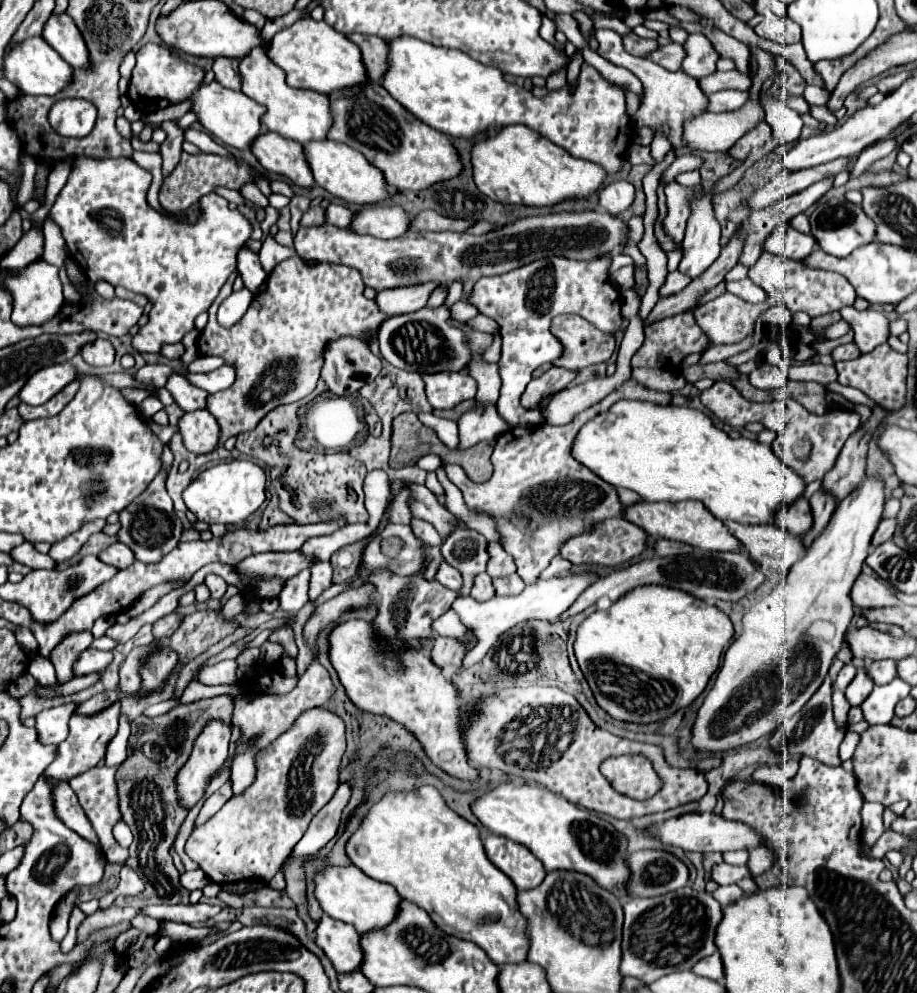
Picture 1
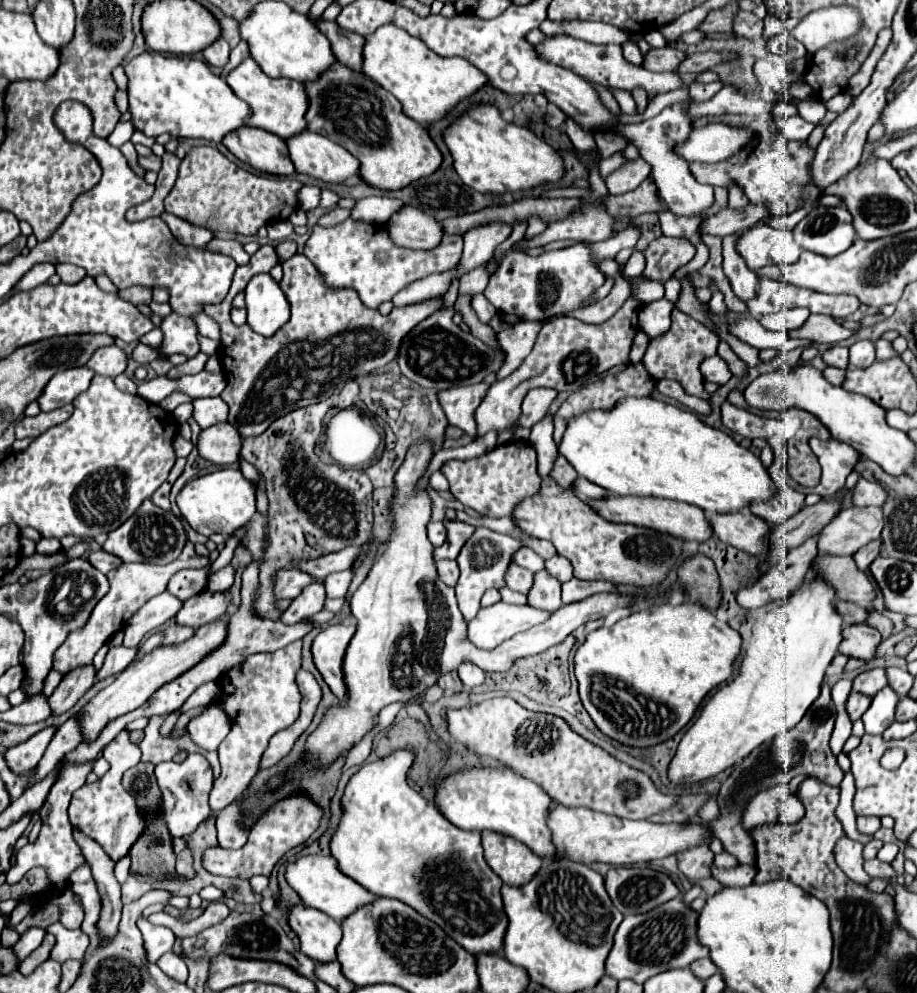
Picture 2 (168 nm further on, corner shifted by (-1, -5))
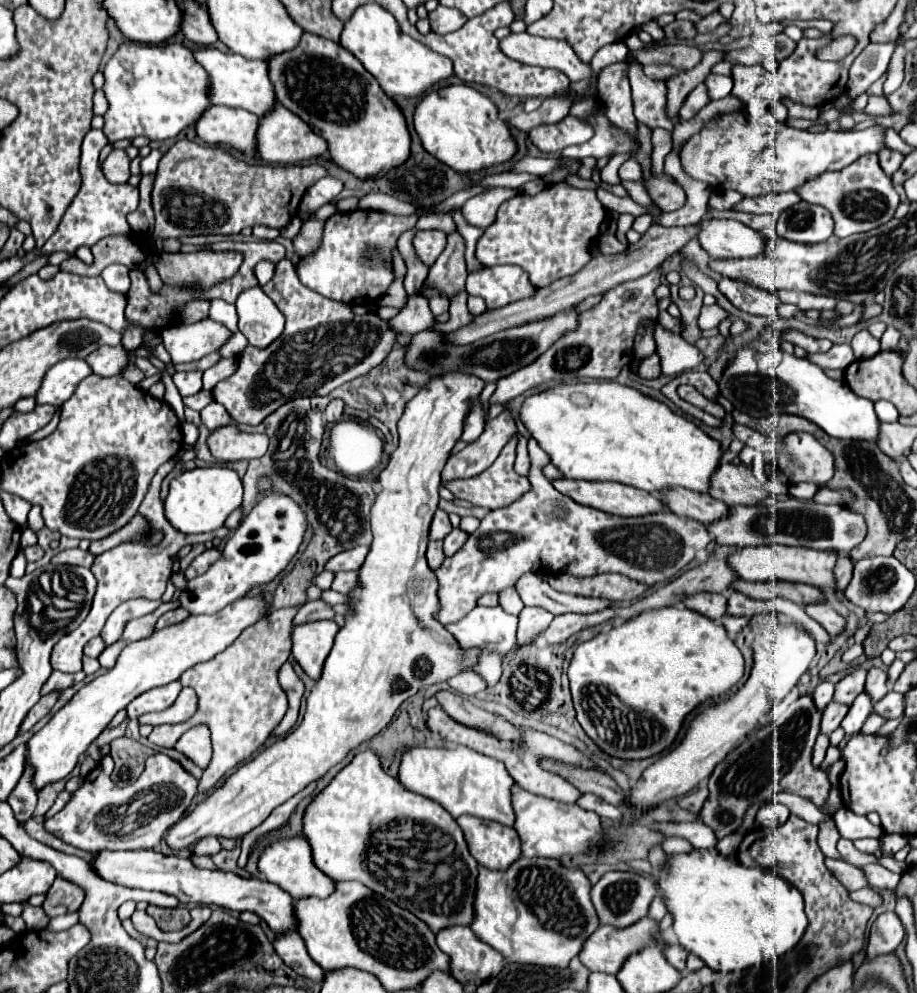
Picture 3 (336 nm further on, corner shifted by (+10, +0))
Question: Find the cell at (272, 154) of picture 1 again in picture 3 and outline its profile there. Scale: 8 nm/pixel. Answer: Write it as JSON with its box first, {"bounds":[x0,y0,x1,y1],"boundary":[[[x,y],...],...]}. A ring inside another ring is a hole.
{"bounds":[197,106,261,158],"boundary":[[[211,106],[199,118],[197,136],[211,146],[231,146],[245,156],[261,158],[257,148],[259,118],[247,110],[233,110],[227,106]]]}

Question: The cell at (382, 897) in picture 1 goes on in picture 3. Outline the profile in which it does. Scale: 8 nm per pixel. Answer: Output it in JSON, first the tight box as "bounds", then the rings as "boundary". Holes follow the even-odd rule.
{"bounds":[259,838,335,900],"boundary":[[[289,838],[289,840],[277,840],[259,858],[259,870],[265,880],[277,884],[279,888],[287,890],[295,900],[299,898],[327,898],[335,892],[335,882],[325,876],[315,864],[311,856],[311,846],[305,838]]]}

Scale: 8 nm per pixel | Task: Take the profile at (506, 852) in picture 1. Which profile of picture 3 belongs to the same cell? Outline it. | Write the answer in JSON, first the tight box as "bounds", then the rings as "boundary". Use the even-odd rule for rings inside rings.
{"bounds":[457,816,521,870],"boundary":[[[461,816],[457,824],[465,834],[471,856],[481,866],[489,870],[507,870],[507,866],[519,860],[521,844],[513,828],[473,816]]]}

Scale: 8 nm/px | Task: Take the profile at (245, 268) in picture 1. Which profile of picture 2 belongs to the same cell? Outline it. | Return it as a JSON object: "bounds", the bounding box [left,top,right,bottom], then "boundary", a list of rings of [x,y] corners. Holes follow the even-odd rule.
{"bounds":[246,273,290,337],"boundary":[[[260,273],[250,279],[246,293],[246,311],[248,325],[262,337],[272,337],[284,323],[288,323],[290,307],[288,301],[278,287],[278,283],[268,275]]]}

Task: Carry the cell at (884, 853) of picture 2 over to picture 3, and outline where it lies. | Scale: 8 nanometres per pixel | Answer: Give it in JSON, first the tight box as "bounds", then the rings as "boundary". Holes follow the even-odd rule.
{"bounds":[853,838,879,854],"boundary":[[[863,838],[863,840],[855,840],[853,844],[861,852],[869,852],[869,854],[875,854],[879,850],[879,840],[877,838]]]}

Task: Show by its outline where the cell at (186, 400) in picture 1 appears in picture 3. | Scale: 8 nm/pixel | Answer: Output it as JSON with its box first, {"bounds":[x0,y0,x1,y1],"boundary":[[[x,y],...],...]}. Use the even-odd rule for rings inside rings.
{"bounds":[201,400,231,430],"boundary":[[[213,400],[211,404],[207,404],[207,406],[201,410],[201,422],[203,422],[209,430],[215,430],[215,428],[219,428],[219,426],[229,424],[231,418],[229,418],[225,406],[221,406],[219,402]]]}

